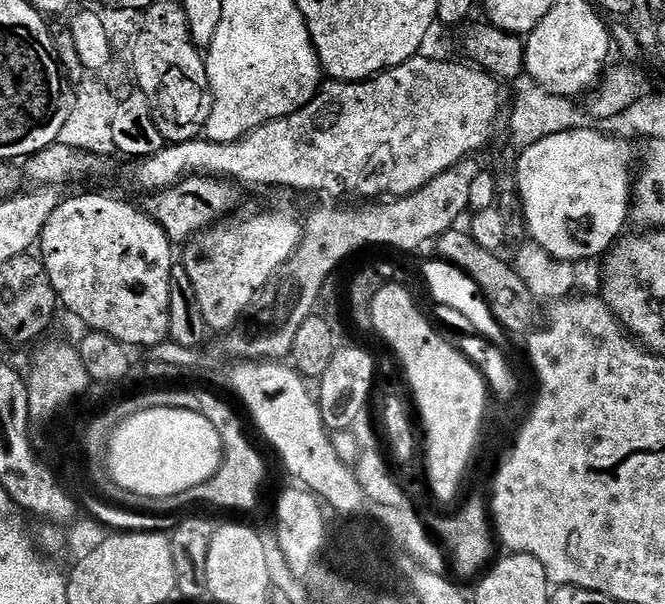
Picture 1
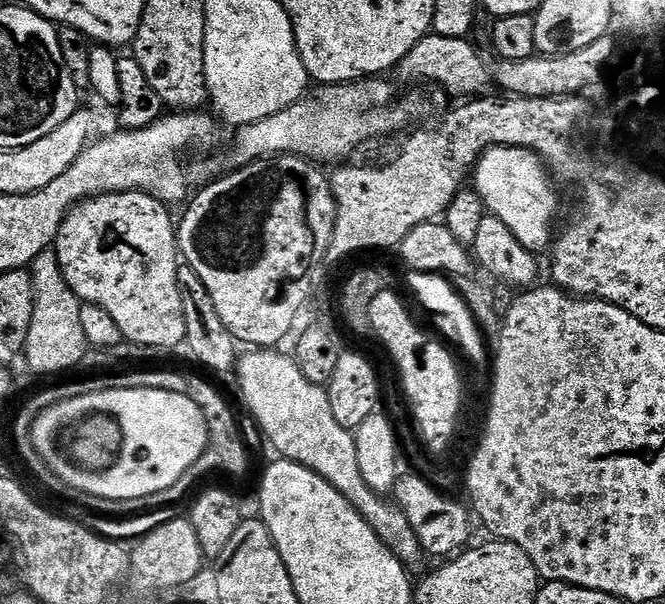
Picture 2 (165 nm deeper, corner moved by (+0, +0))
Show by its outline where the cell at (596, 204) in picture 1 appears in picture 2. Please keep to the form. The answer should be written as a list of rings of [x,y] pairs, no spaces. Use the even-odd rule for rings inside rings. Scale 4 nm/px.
[[[493,146],[477,160],[474,180],[475,176],[474,191],[480,197],[485,209],[491,215],[497,216],[512,231],[514,238],[518,238],[518,242],[522,242],[524,248],[536,254],[539,253],[539,248],[546,247],[545,249],[547,249],[553,243],[552,223],[556,220],[556,193],[558,192],[550,179],[547,168],[544,167],[543,160],[537,153],[531,152],[529,148],[497,148]]]

